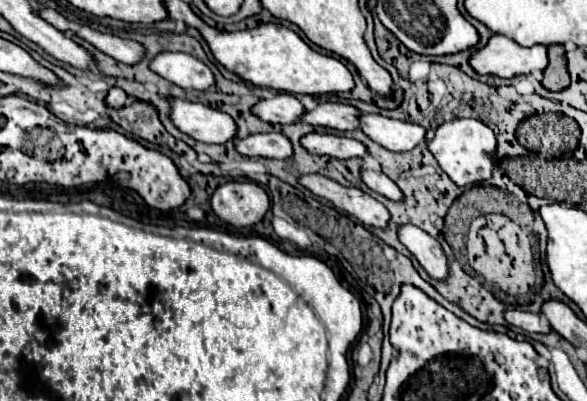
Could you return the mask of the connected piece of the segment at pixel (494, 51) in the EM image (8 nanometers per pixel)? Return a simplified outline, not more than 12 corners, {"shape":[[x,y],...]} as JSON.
{"shape":[[492,35],[468,63],[478,75],[544,71],[544,45]]}

